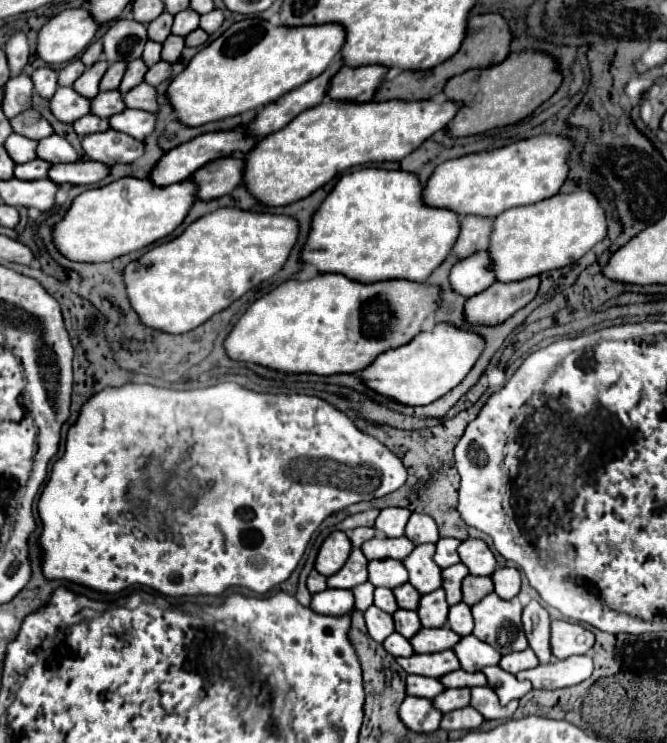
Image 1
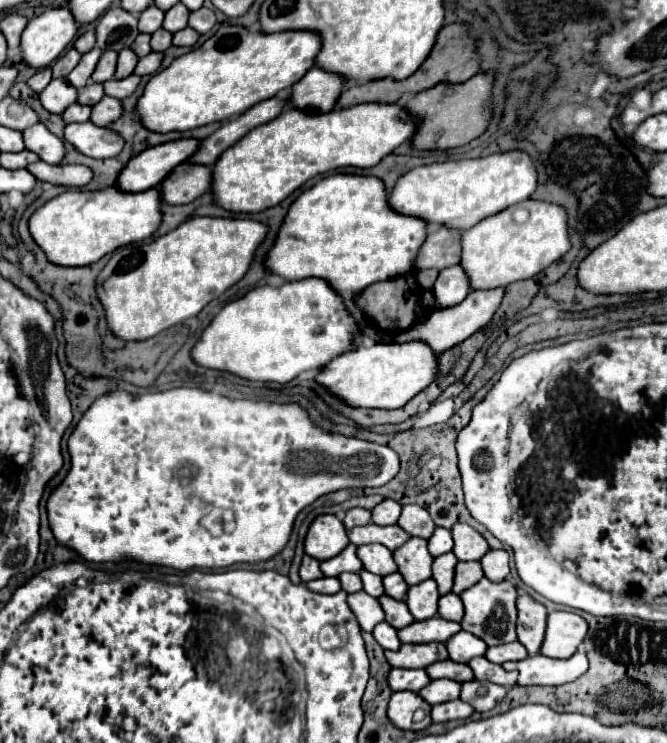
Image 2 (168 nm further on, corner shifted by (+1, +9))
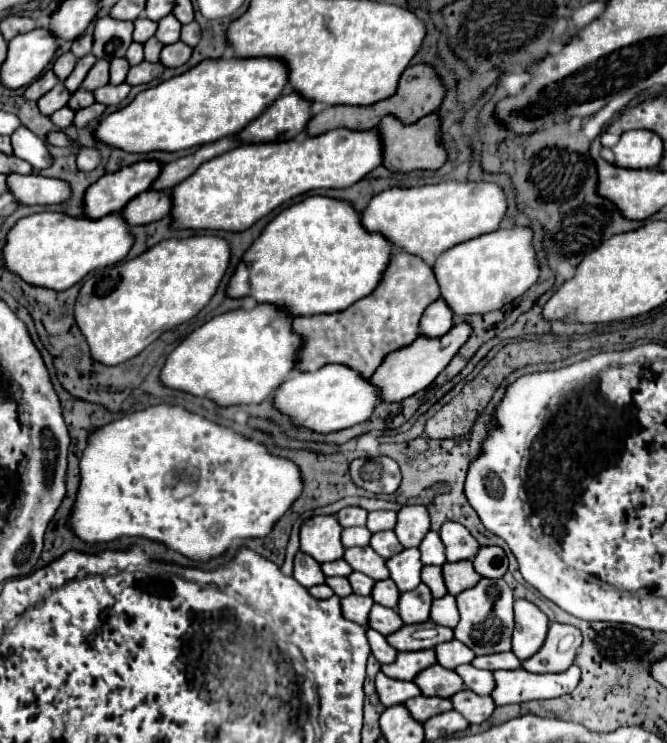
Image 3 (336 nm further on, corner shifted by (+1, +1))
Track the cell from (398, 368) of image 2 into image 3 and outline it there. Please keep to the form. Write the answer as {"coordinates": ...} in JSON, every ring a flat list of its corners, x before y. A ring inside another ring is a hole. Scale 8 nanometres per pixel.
{"coordinates":[[329,364,317,372,297,374,281,384,273,394,273,406,285,414,293,426,305,428,317,434,337,432,355,424,365,422,373,408,379,404,379,390,367,380,361,378,347,366]]}

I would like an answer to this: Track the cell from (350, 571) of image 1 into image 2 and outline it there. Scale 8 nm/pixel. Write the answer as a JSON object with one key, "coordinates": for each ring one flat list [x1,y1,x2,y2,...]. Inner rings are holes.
{"coordinates":[[349,544,341,554,337,554,333,560,321,562,321,572,325,576,339,576,343,572,361,572,363,564,357,558,357,546]]}

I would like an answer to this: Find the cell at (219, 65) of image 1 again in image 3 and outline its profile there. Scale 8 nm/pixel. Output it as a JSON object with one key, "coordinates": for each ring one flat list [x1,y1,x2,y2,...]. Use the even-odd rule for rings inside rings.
{"coordinates":[[231,58,203,60,195,68,143,90,135,100,103,118,93,136,125,152,177,152,191,146,211,144,225,136,235,136,269,108,287,84,287,68,281,60,269,58]]}

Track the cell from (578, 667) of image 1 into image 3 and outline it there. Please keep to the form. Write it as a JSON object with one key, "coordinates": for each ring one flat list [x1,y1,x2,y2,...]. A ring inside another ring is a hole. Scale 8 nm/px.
{"coordinates":[[571,664,559,674,531,674,523,668,517,670,495,670,495,688,491,692,495,706,529,702,539,698,559,698,571,692,581,678,577,664]]}

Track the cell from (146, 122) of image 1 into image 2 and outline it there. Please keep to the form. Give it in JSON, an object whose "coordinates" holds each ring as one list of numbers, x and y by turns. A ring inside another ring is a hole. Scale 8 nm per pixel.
{"coordinates":[[105,96,105,100,101,100,99,104,93,106,93,114,91,114,91,122,97,126,109,126,115,120,119,120,123,116,123,102,111,96]]}

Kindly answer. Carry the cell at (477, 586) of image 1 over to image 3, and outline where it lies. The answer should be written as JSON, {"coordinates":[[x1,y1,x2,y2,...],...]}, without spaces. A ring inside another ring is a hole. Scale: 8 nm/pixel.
{"coordinates":[[469,560,465,562,445,562,443,564,443,580,445,580,445,586,447,586,447,592,451,596,457,596,459,592,467,590,467,588,473,588,481,576,475,572,473,564]]}

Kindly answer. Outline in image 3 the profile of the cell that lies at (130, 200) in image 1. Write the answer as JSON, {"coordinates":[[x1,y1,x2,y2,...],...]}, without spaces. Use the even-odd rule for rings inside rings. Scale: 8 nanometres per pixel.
{"coordinates":[[41,212,15,222,15,226,7,234,1,256,3,268,11,274,17,274,27,284,61,292,77,284,89,272,113,266,123,260,131,244,133,236,129,234,129,226,117,212,99,220,71,218,57,212]]}

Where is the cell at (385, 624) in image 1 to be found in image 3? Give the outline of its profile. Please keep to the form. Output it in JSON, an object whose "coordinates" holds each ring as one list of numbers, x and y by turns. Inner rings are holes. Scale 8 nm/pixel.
{"coordinates":[[351,594,351,596,345,596,341,598,341,612,347,620,351,622,357,622,357,624,367,624,367,614,373,606,373,600,371,596,357,596,357,594]]}

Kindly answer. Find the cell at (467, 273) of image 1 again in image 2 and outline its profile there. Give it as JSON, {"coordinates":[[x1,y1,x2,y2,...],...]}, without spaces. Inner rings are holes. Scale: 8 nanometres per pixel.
{"coordinates":[[461,264,449,266,439,272,439,278,433,286,433,296,441,308,459,304,469,294,469,280,465,276,465,270,461,270]]}

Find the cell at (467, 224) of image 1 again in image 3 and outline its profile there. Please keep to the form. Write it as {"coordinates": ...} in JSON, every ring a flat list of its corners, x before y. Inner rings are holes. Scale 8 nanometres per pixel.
{"coordinates":[[395,250,381,282,369,296,357,300,347,310,299,316,291,322,293,332,301,334,301,346,297,350,297,364,289,376,315,372,325,364,345,364,361,372,361,376,371,378,389,352,409,346,419,336,419,320,425,308,439,298,439,294,429,294,429,288,437,288,431,268,417,256]]}

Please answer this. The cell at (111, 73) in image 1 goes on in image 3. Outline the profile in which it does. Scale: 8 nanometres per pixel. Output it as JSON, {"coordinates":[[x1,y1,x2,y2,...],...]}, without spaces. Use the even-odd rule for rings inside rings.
{"coordinates":[[97,60,95,66,87,72,87,76,85,76,85,80,83,80,81,86,83,86,85,90,93,92,95,88,105,86,107,82,109,82,109,62,107,62,107,60]]}

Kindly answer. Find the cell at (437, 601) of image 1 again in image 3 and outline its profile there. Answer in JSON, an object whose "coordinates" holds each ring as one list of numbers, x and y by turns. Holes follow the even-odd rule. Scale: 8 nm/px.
{"coordinates":[[419,584,415,590,401,594,401,608,397,604,397,612,405,624,421,624,429,620,431,610,431,592,425,588,425,584]]}

